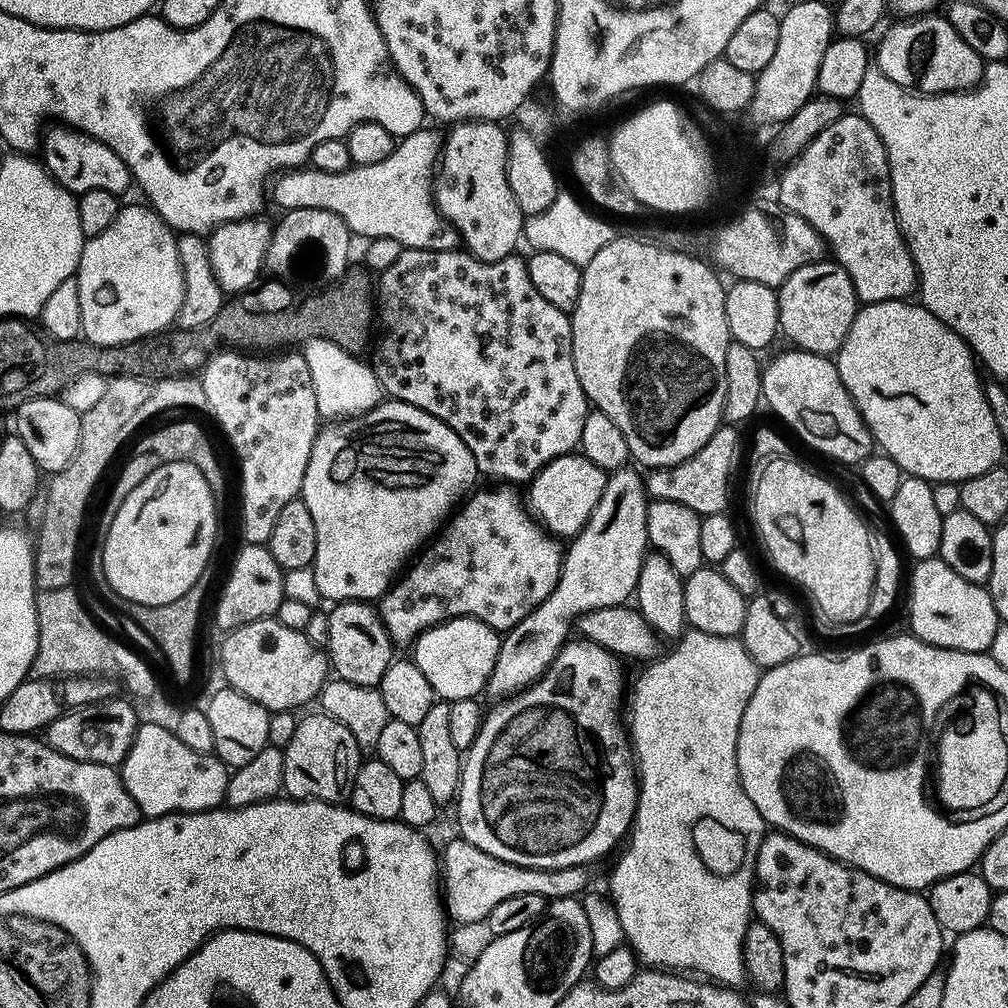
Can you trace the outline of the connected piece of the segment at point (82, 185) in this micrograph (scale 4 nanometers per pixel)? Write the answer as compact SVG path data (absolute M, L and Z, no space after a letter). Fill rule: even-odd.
M56 126L43 133L38 144L38 156L44 168L56 179L56 183L66 191L73 194L81 194L90 190L106 190L110 194L123 197L123 192L133 187L134 181L126 162L114 154L106 142L102 142L93 136L87 136L85 132L77 128Z

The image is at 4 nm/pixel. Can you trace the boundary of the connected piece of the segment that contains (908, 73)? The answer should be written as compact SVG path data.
M944 14L900 18L874 48L874 64L890 82L925 96L969 92L984 76L986 61L954 30Z

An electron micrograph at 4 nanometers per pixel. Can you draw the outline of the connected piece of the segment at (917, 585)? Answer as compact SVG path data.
M933 558L930 560L917 560L915 561L914 567L911 569L910 580L912 576L912 585L907 585L906 588L906 600L908 596L908 620L912 623L910 628L911 635L917 636L920 640L926 644L933 644L935 648L953 648L955 652L982 652L987 653L991 649L992 643L994 642L994 634L997 630L1002 627L1002 621L1000 615L996 612L996 607L992 601L992 595L988 593L987 587L983 584L975 584L974 582L966 582L966 578L962 578L962 574L954 574L954 570L950 570L950 566L946 566L946 562L939 558Z

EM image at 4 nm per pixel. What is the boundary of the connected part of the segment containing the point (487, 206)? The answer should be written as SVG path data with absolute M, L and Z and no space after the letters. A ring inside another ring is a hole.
M466 120L449 128L430 188L436 210L455 228L463 247L474 258L496 262L511 256L517 251L516 243L521 243L526 217L514 202L506 178L509 133L490 120Z

